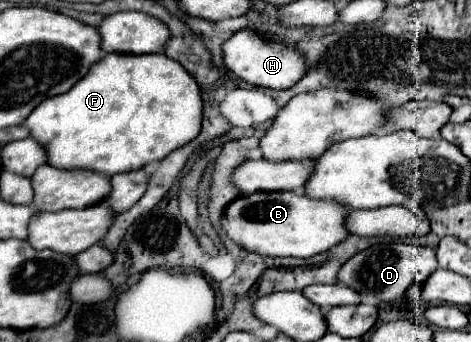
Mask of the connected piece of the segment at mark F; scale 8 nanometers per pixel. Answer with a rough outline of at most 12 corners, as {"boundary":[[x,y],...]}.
{"boundary":[[108,53],[26,118],[48,164],[114,176],[202,130],[164,53]]}

